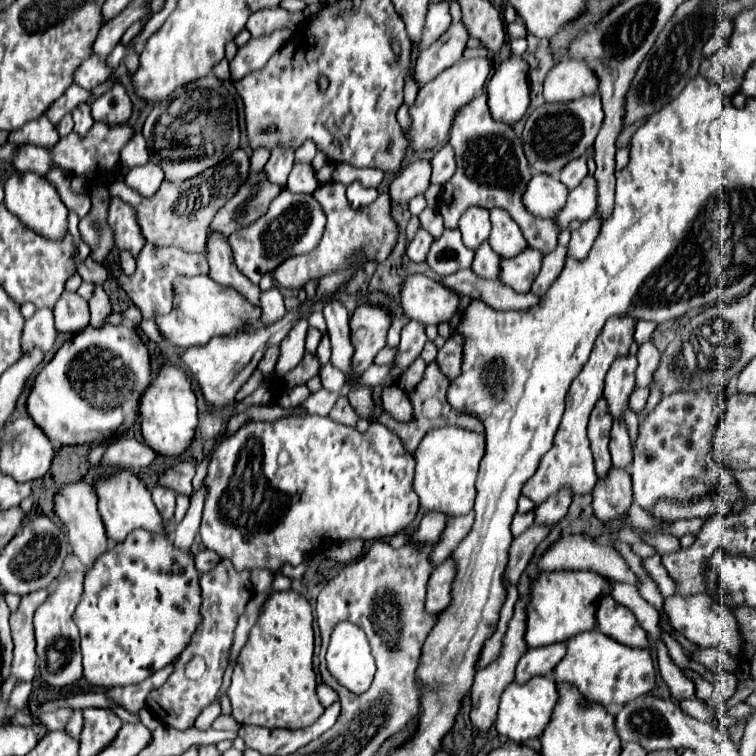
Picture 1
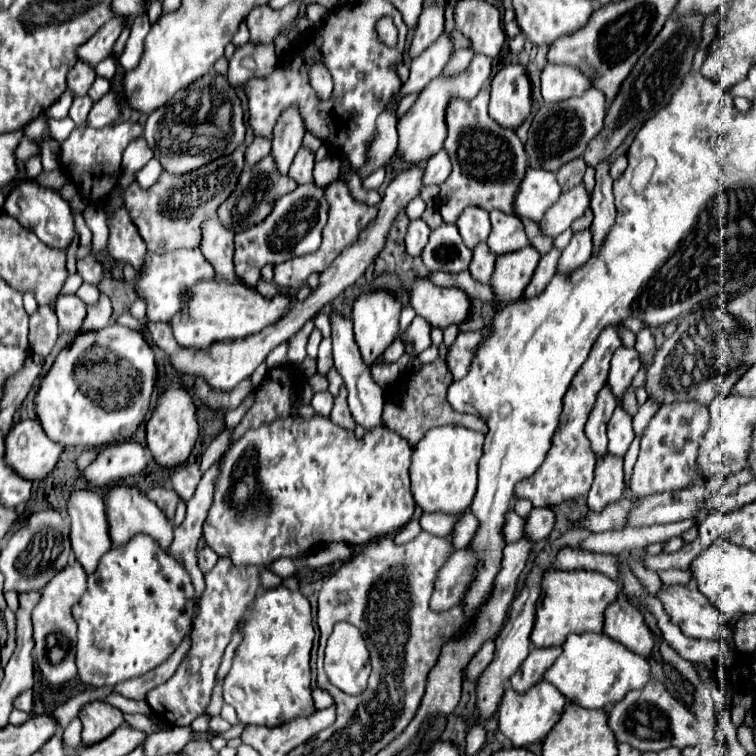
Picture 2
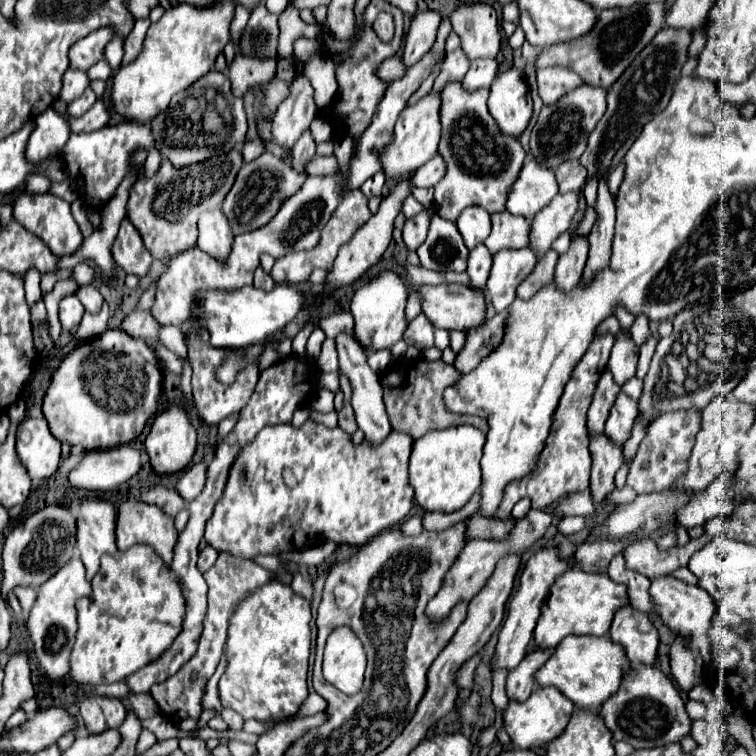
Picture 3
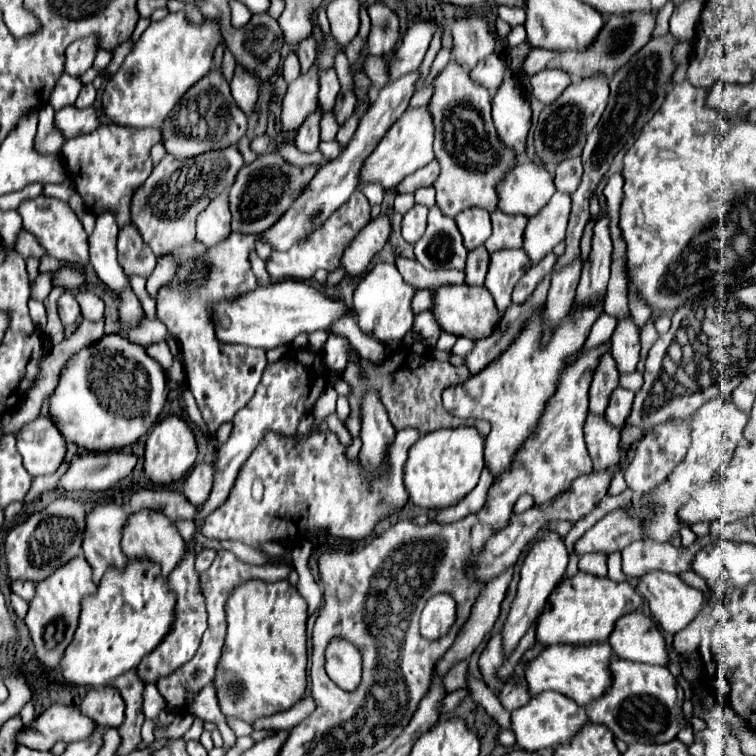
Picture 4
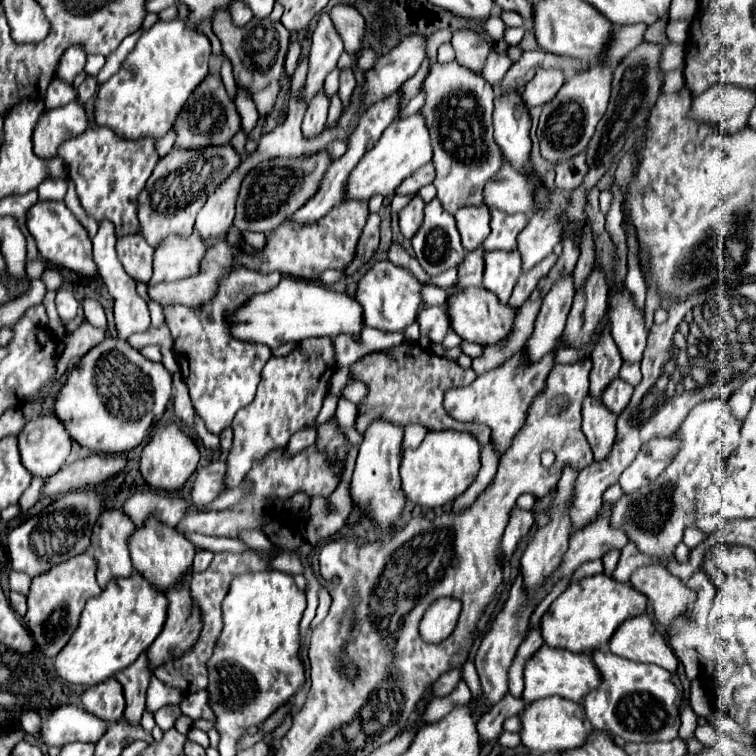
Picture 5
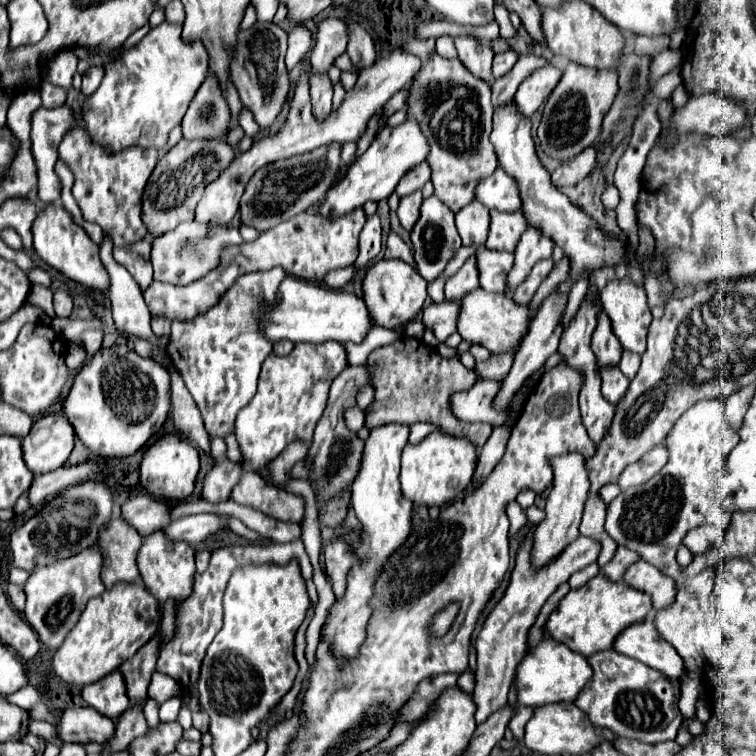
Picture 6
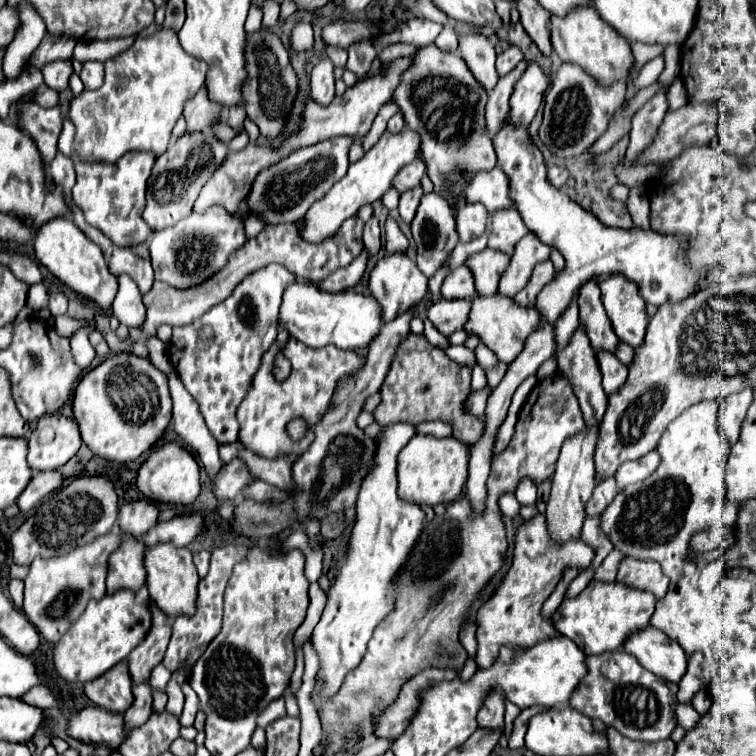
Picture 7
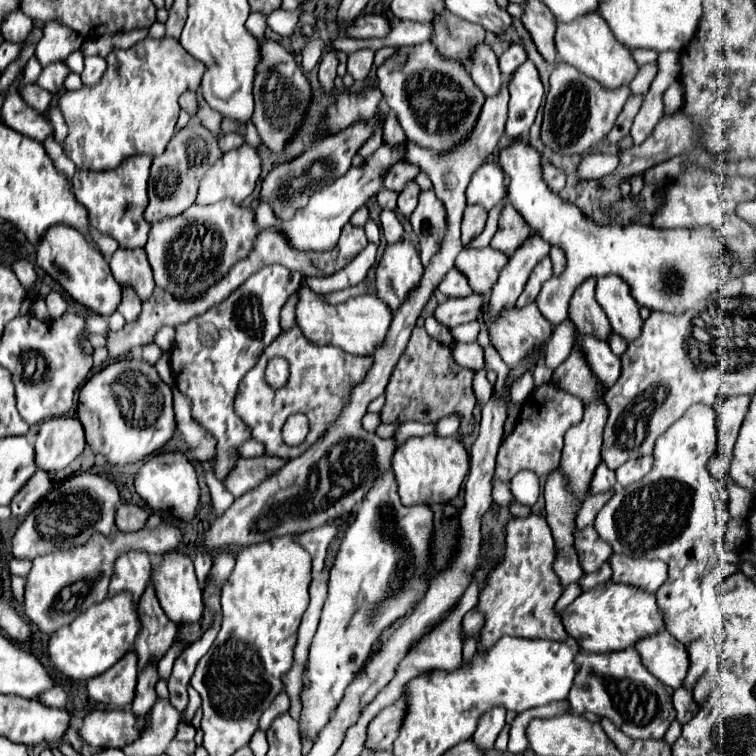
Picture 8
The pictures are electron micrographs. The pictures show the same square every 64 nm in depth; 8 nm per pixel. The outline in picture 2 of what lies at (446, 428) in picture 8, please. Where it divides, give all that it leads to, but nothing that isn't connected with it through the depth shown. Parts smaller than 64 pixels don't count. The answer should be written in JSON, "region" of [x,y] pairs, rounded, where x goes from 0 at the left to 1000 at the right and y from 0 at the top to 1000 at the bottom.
{"region":[[[415,550],[410,556],[399,556],[399,553],[376,553],[376,556],[362,556],[357,561],[347,561],[344,566],[328,569],[323,577],[317,577],[317,582],[310,582],[302,595],[291,603],[288,614],[291,614],[291,630],[286,632],[286,651],[283,651],[283,664],[275,675],[275,683],[270,688],[270,714],[272,720],[288,733],[288,735],[304,735],[304,741],[312,749],[323,749],[323,746],[339,746],[341,751],[347,749],[357,749],[360,743],[365,743],[368,738],[386,738],[392,741],[399,730],[429,720],[429,717],[463,717],[463,720],[481,720],[497,709],[508,709],[516,704],[526,704],[532,696],[537,696],[548,680],[550,664],[548,656],[542,651],[542,603],[545,603],[545,593],[540,590],[540,585],[526,577],[524,571],[503,563],[503,566],[492,566],[492,571],[484,571],[479,579],[471,579],[468,571],[460,571],[458,566],[450,566],[444,561],[439,561],[437,553],[426,553],[426,550]]]}

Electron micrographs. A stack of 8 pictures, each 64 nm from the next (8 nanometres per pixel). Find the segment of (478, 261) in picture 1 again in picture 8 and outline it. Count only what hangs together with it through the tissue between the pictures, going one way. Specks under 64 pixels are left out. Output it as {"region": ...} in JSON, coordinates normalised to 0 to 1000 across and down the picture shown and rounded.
{"region":[[[598,354],[587,370],[582,373],[579,384],[593,392],[593,394],[611,394],[611,392],[622,392],[624,389],[624,378],[619,378],[619,370],[616,365],[606,357],[606,354]]]}

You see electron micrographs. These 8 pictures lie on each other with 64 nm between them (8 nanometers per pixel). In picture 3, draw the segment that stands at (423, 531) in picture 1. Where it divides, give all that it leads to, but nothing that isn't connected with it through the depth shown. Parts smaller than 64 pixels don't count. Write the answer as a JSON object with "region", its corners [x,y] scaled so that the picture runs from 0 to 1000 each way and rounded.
{"region":[[[635,648],[624,656],[624,661],[611,672],[611,675],[603,675],[598,680],[590,680],[590,677],[563,677],[561,685],[558,685],[558,693],[563,701],[577,701],[577,704],[585,704],[587,698],[598,696],[598,693],[606,693],[608,688],[616,688],[619,683],[624,683],[632,672],[632,659],[635,659]]]}

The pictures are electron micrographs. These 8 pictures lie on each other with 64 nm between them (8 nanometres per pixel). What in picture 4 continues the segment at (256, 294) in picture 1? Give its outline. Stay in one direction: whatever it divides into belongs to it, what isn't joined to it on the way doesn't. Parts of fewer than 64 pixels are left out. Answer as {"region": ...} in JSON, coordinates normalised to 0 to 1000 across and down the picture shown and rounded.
{"region":[[[296,254],[286,265],[280,265],[270,280],[265,280],[259,296],[259,317],[265,317],[270,325],[286,325],[291,323],[291,317],[299,317],[302,312],[304,312],[304,278]]]}

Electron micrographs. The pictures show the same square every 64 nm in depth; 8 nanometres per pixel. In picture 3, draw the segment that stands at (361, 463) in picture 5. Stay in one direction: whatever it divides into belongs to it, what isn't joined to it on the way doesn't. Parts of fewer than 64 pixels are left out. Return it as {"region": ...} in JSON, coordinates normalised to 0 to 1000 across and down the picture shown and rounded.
{"region":[[[450,439],[444,444],[444,466],[447,466],[450,495],[460,497],[463,511],[466,511],[466,540],[468,540],[468,550],[471,550],[474,566],[481,571],[484,582],[489,582],[492,587],[500,587],[503,582],[508,582],[519,571],[513,550],[511,550],[511,542],[508,542],[508,532],[505,532],[503,497],[487,484],[484,468],[481,468],[479,458],[474,455],[474,450],[466,442]]]}

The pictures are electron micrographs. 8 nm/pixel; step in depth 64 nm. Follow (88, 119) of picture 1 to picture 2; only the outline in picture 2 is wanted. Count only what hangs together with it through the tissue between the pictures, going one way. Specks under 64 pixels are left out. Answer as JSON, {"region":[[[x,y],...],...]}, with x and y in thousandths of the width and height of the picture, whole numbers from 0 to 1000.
{"region":[[[106,127],[98,132],[95,143],[93,143],[93,156],[101,161],[101,167],[111,169],[114,159],[116,159],[116,148],[122,143],[122,132],[116,127]]]}

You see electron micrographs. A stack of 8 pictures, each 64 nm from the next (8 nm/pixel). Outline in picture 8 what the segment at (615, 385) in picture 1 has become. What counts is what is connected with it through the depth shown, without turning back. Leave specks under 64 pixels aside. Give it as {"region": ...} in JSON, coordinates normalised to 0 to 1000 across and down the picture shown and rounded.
{"region":[[[820,365],[791,368],[788,397],[799,407],[807,431],[828,452],[847,444],[847,431],[852,429],[847,418],[847,405],[841,402],[831,376]]]}

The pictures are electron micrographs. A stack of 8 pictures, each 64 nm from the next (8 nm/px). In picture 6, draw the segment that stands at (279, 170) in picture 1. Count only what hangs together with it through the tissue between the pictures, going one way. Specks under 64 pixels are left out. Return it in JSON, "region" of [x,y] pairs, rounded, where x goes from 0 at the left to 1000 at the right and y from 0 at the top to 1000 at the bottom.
{"region":[[[447,24],[426,26],[418,42],[415,63],[410,69],[410,85],[413,85],[410,98],[434,95],[434,90],[442,87],[442,79],[450,71],[455,71],[458,58],[460,58],[460,45],[455,29]]]}

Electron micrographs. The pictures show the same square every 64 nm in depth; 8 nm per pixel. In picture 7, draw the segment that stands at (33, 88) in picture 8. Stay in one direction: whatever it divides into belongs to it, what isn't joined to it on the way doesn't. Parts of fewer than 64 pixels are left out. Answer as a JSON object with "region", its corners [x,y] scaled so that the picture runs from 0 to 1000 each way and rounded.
{"region":[[[56,111],[56,114],[48,116],[48,138],[56,140],[56,143],[71,143],[71,140],[77,140],[77,130],[79,130],[77,122],[69,119],[69,116],[63,116],[61,111]]]}

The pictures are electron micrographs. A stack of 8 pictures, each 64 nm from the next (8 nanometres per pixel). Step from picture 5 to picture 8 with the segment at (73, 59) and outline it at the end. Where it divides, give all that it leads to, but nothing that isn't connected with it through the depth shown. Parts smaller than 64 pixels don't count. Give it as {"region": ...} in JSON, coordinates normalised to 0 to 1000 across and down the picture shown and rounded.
{"region":[[[69,82],[56,93],[48,111],[66,119],[69,124],[74,124],[77,119],[85,116],[85,106],[87,106],[90,98],[93,98],[93,90],[85,82]]]}

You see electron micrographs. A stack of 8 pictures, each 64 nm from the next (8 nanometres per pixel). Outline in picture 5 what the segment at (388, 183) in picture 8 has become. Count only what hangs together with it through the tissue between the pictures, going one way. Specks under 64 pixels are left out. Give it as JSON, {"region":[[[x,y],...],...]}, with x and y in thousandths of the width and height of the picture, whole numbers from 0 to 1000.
{"region":[[[561,217],[561,222],[550,225],[545,233],[540,233],[540,238],[534,238],[529,243],[529,249],[524,249],[524,257],[537,257],[537,259],[548,259],[558,246],[571,243],[577,233],[577,225],[571,222],[571,217]]]}

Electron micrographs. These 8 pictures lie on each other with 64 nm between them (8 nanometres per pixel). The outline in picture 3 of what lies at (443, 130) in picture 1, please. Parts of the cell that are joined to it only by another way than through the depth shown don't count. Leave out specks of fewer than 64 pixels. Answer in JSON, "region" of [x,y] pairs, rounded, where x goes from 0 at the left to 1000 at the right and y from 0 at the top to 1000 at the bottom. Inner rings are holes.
{"region":[[[653,77],[624,79],[622,93],[608,106],[608,111],[614,111],[616,122],[627,122],[632,116],[648,116],[648,111],[656,103],[656,98],[659,98],[659,82]],[[585,119],[566,122],[550,138],[534,143],[534,148],[529,151],[529,156],[524,161],[524,169],[521,169],[521,188],[505,204],[505,222],[508,222],[513,235],[537,235],[545,228],[550,228],[550,222],[556,222],[571,206],[579,204],[579,190],[582,190],[582,180],[585,180],[582,122]]]}

